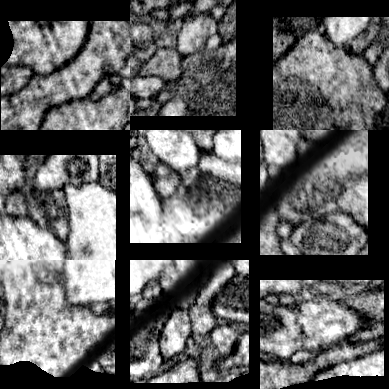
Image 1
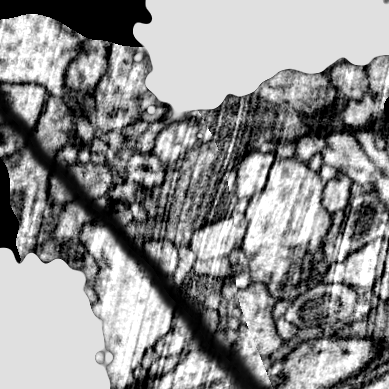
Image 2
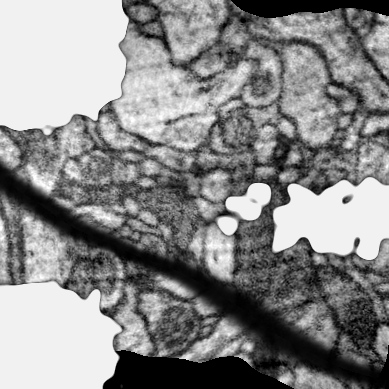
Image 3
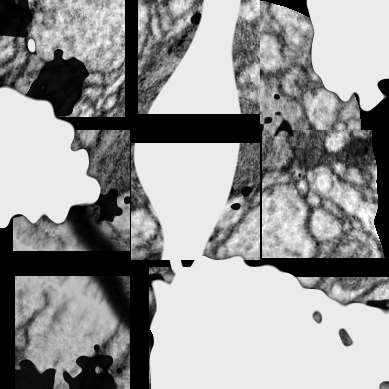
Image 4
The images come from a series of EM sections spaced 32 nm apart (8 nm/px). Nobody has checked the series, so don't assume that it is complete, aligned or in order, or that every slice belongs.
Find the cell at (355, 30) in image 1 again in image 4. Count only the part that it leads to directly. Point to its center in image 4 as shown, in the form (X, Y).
(267, 54)

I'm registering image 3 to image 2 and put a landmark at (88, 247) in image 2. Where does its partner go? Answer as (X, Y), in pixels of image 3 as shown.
(227, 67)

